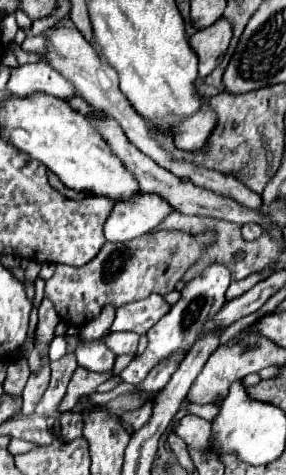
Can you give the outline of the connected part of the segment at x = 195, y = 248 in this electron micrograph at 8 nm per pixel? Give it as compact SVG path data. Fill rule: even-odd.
M156 232L144 234L130 242L110 244L106 242L100 254L88 262L88 266L74 268L58 264L54 276L46 282L46 298L50 298L62 320L70 326L88 324L106 306L120 306L146 298L150 294L168 294L182 278L184 270L202 254L204 244L210 242L212 234L188 236L184 232Z

